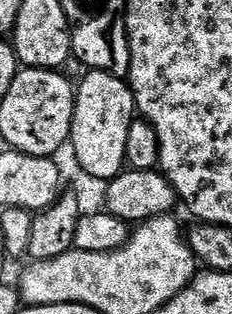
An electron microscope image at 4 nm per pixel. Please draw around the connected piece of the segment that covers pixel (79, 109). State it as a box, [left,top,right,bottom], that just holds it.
[69,70,135,184]

